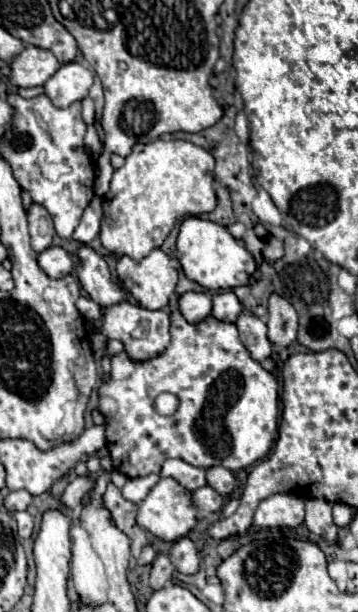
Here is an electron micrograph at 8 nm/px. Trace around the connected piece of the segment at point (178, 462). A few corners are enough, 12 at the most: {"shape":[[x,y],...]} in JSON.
{"shape":[[167,459],[161,477],[195,491],[207,483],[205,469]]}

